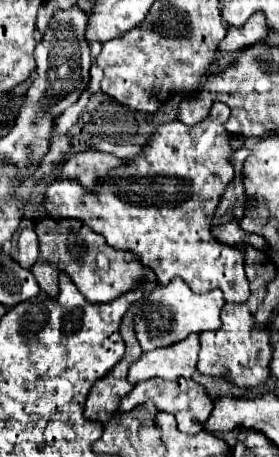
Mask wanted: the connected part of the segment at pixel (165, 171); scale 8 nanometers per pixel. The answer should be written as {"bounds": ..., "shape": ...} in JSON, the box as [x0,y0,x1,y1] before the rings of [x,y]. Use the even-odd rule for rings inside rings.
{"bounds":[45,102,249,303],"shape":[[[216,102],[212,108],[213,111],[193,127],[179,121],[161,125],[141,147],[141,153],[129,159],[127,165],[109,171],[103,185],[95,191],[85,189],[77,179],[53,181],[45,191],[45,213],[51,219],[85,221],[85,225],[101,233],[111,247],[139,255],[143,265],[157,273],[157,281],[161,285],[169,283],[173,277],[181,277],[195,293],[207,293],[219,287],[225,301],[245,303],[249,299],[249,283],[243,269],[243,253],[211,235],[211,217],[225,187],[235,175],[229,163],[229,153],[233,153],[233,149],[229,147],[229,135],[224,126],[231,110],[222,102]]]}

